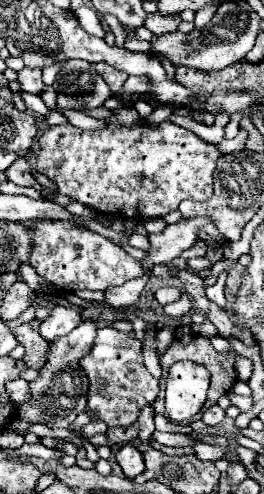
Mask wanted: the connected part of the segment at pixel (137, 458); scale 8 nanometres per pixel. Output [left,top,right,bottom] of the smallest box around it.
[116,444,144,478]

